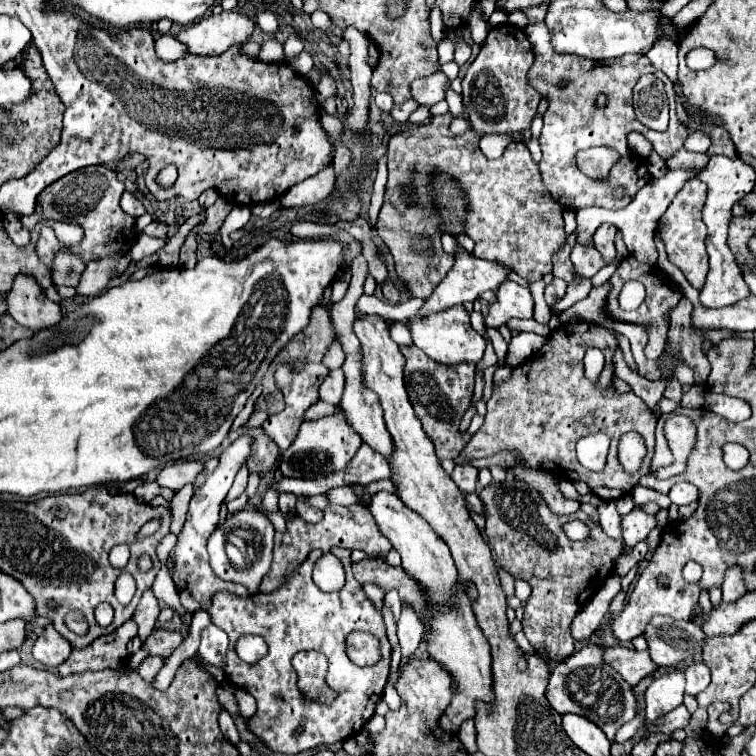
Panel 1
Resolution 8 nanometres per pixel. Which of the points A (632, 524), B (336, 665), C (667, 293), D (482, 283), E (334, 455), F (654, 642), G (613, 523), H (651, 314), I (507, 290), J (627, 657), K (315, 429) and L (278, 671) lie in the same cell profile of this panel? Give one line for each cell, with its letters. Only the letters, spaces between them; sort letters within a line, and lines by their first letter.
A
B L
C H
D
E K
F
G
I
J

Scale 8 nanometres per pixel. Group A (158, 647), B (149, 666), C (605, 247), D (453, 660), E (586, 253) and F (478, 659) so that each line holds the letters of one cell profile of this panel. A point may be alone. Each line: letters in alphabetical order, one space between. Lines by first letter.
A
B
C
D F
E

